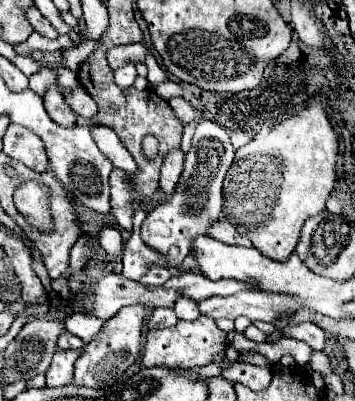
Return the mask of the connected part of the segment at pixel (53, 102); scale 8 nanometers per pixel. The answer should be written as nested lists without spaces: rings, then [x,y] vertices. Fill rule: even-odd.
[[[48,86],[48,90],[42,96],[42,100],[44,100],[44,106],[48,110],[48,116],[52,116],[52,120],[56,124],[62,124],[64,128],[74,126],[76,114],[70,110],[70,106],[66,106],[64,96],[60,94],[60,90],[56,86]]]

